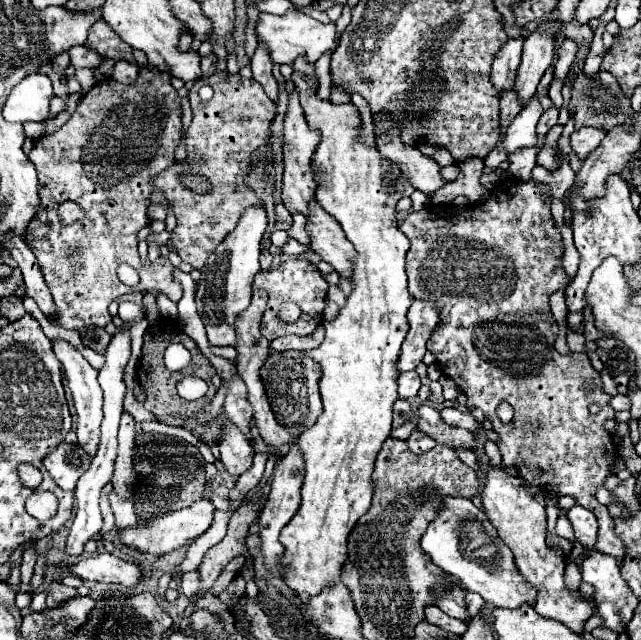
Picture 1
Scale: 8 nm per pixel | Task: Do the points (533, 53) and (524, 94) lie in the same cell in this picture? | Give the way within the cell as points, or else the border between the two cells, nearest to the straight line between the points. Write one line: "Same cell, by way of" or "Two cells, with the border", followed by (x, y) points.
Same cell, by way of (528, 84)

